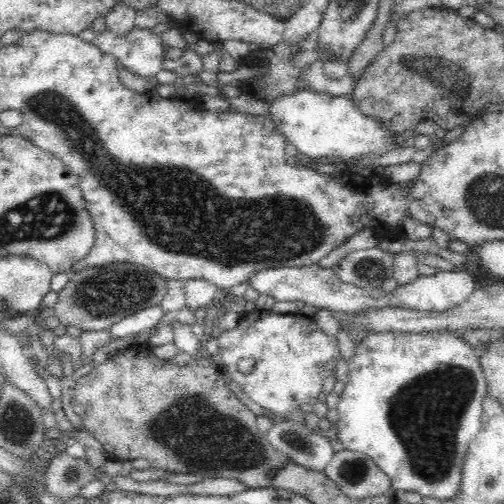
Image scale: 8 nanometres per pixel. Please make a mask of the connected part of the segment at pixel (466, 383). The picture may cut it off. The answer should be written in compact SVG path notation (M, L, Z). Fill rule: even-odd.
M380 332L368 334L362 344L357 346L354 358L348 364L347 382L342 395L339 396L337 411L339 420L337 424L337 438L346 450L362 452L370 457L378 469L390 477L390 486L393 493L400 495L402 492L416 492L423 497L436 498L443 501L454 498L460 490L460 476L466 450L472 439L480 431L483 417L483 400L487 396L487 382L479 362L479 352L471 348L462 338L462 332L424 332L422 334L404 334L402 332Z

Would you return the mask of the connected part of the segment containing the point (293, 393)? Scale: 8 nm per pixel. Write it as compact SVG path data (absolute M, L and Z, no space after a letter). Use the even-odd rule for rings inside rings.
M256 308L252 312L241 314L237 326L232 330L222 331L216 339L218 354L215 360L218 366L264 411L275 415L275 420L286 420L294 410L310 409L316 404L318 396L323 392L325 379L329 375L334 376L341 358L336 336L326 334L312 318L305 317L300 312L273 314L271 311ZM243 359L254 361L253 369L248 373L242 373L238 369L238 363Z

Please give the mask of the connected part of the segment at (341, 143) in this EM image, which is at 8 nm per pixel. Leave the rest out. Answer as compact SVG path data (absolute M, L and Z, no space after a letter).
M306 89L275 98L270 103L269 109L269 117L287 138L287 142L292 142L300 154L308 154L312 158L339 158L342 162L352 159L364 160L364 158L383 156L396 148L410 146L406 142L408 138L404 139L400 133L390 132L381 120L373 116L366 116L348 96L317 93Z

